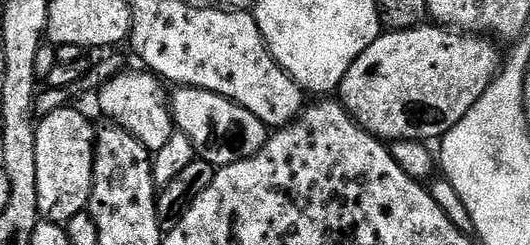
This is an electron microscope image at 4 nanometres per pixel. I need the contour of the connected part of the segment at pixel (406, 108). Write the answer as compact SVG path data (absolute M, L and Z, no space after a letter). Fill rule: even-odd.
M425 27L386 31L359 54L341 80L339 96L345 107L362 121L369 120L365 121L368 127L382 137L396 134L401 138L425 138L421 136L448 132L497 77L499 56L497 60L497 48L491 41L464 44L462 33L452 27Z

